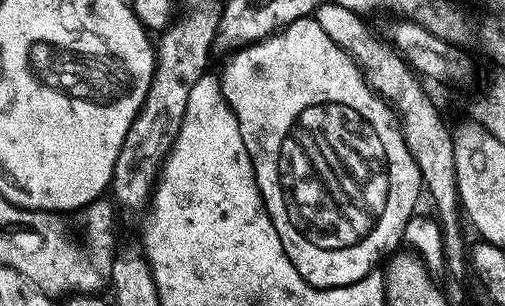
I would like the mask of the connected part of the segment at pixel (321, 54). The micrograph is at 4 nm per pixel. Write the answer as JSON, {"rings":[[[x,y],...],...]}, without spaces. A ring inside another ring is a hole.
{"rings":[[[300,16],[293,24],[287,24],[267,40],[249,44],[247,48],[233,51],[229,56],[232,57],[229,58],[224,73],[219,73],[218,79],[224,97],[238,118],[238,130],[242,130],[242,142],[246,146],[246,154],[250,154],[257,186],[264,199],[264,208],[272,219],[274,230],[278,230],[278,238],[282,238],[282,246],[290,262],[312,288],[350,286],[366,278],[366,274],[370,274],[379,265],[376,263],[380,259],[383,261],[391,257],[401,247],[400,239],[412,220],[412,211],[420,200],[420,192],[422,196],[420,171],[404,141],[404,133],[400,131],[400,121],[395,111],[368,84],[360,65],[353,60],[350,53],[338,42],[334,42],[312,16]]]}

